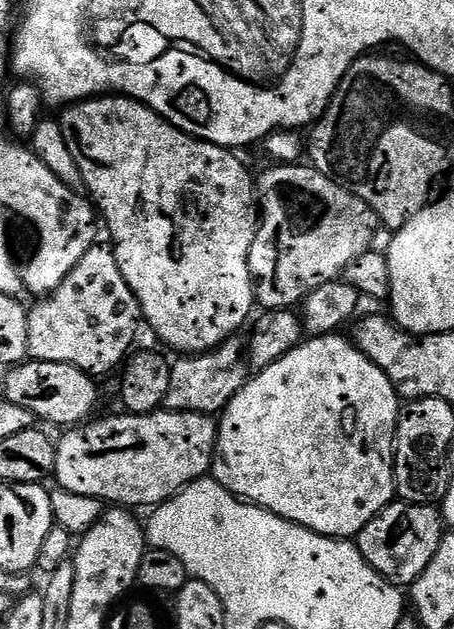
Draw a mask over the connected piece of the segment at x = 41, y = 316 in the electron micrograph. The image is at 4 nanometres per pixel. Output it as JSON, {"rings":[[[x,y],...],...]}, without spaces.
{"rings":[[[101,247],[87,250],[79,266],[63,278],[61,285],[28,309],[32,359],[63,362],[94,378],[102,378],[112,368],[120,369],[130,355],[137,327],[143,324],[141,306],[121,273],[116,251]]]}

